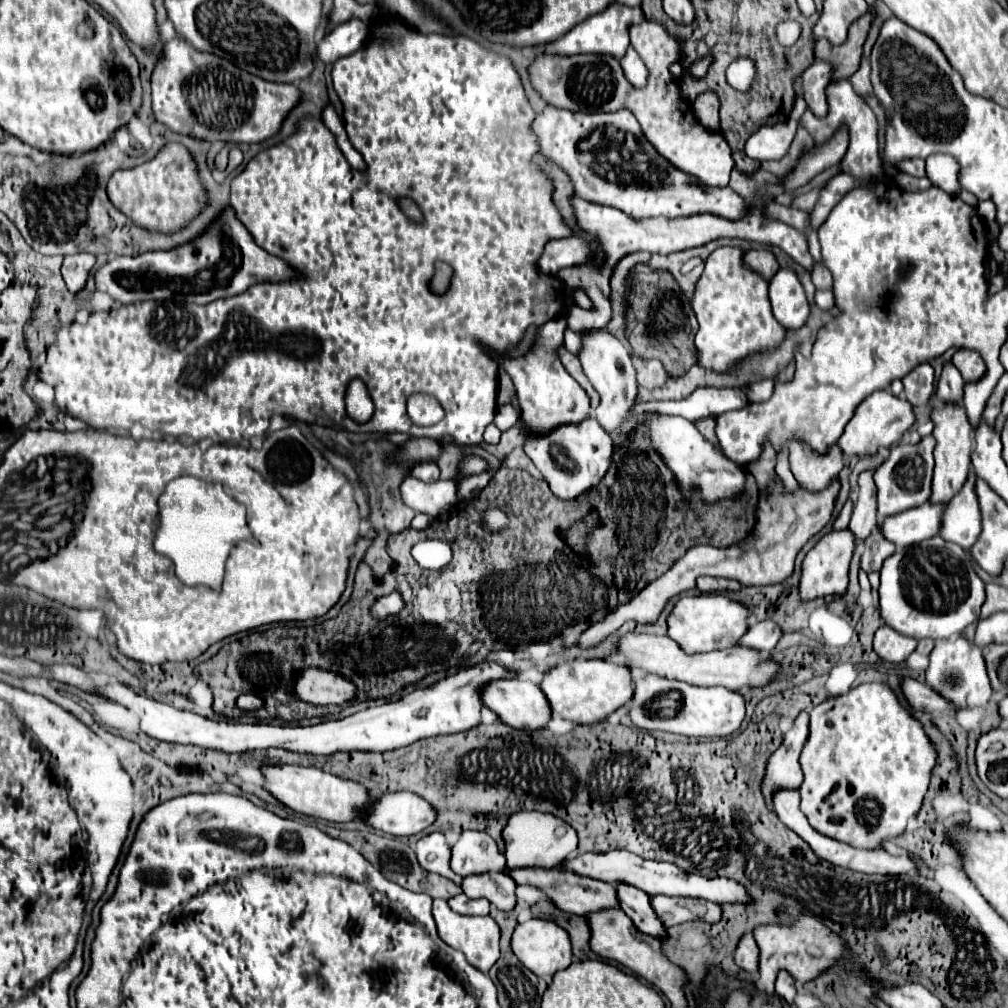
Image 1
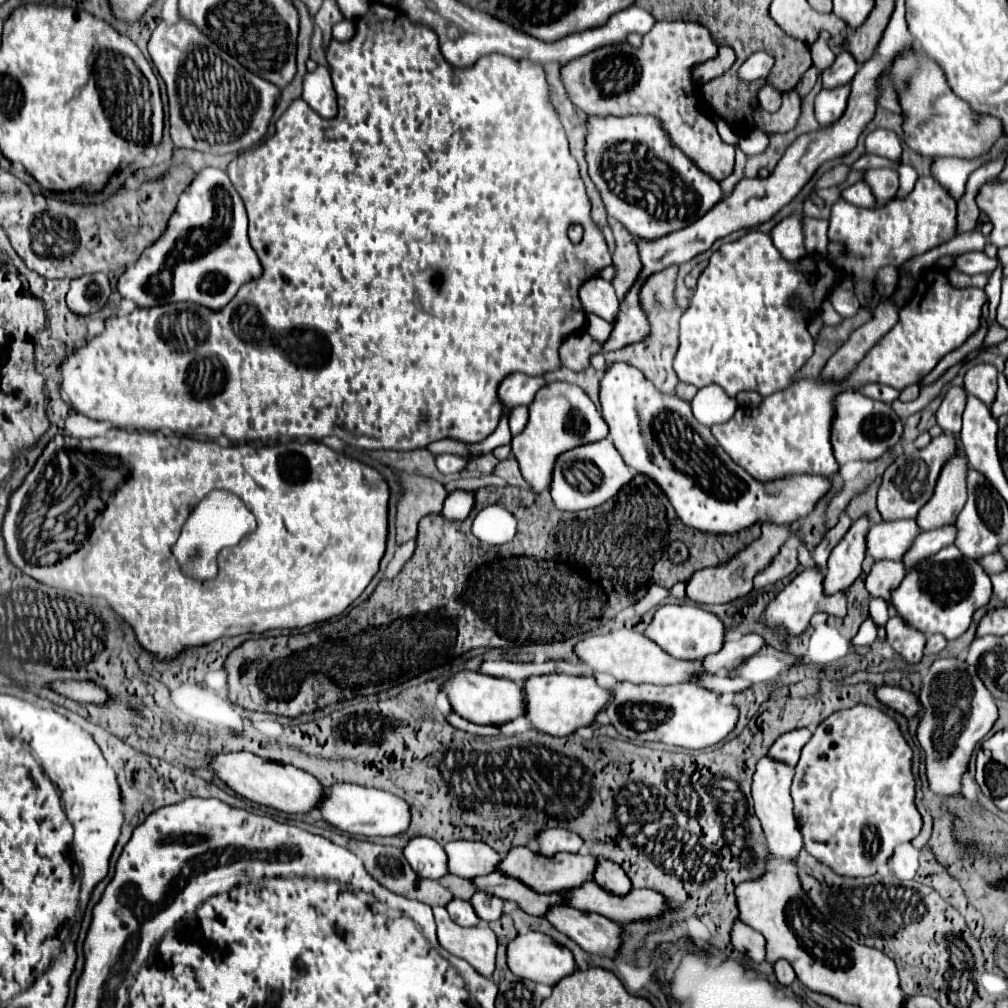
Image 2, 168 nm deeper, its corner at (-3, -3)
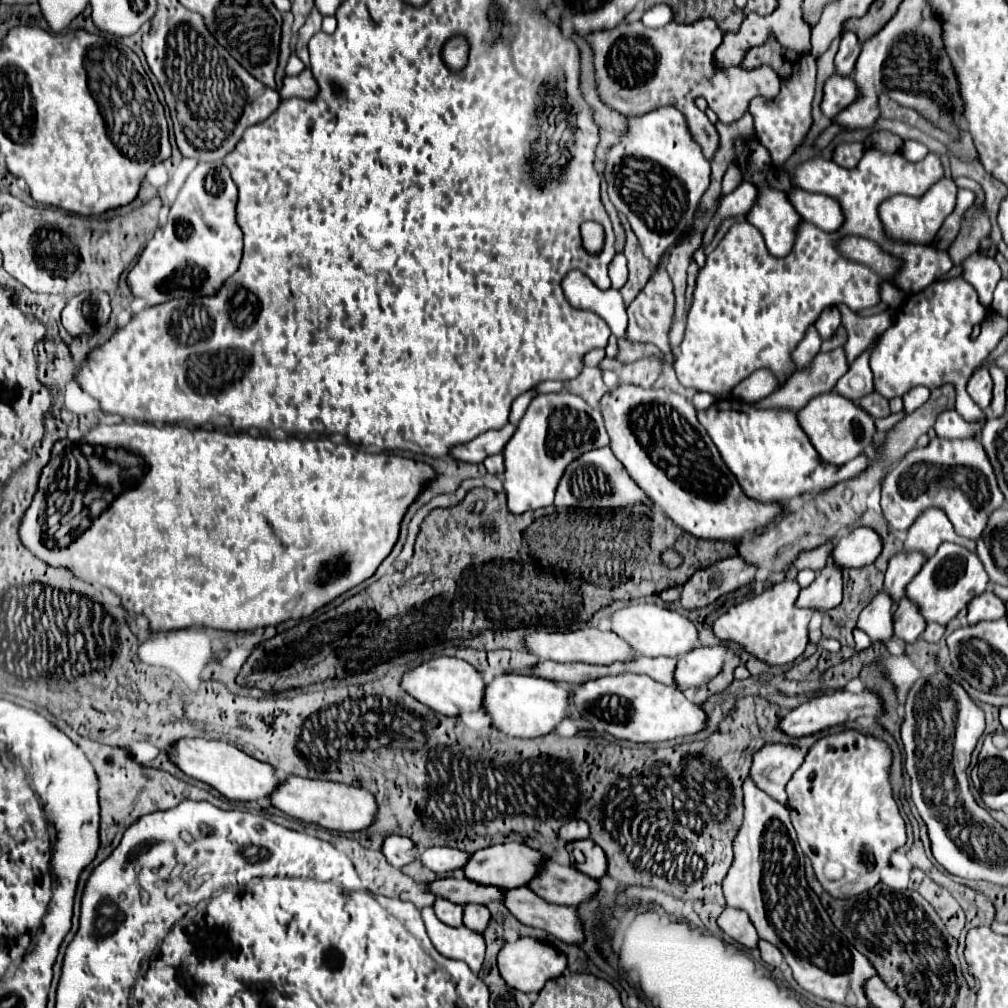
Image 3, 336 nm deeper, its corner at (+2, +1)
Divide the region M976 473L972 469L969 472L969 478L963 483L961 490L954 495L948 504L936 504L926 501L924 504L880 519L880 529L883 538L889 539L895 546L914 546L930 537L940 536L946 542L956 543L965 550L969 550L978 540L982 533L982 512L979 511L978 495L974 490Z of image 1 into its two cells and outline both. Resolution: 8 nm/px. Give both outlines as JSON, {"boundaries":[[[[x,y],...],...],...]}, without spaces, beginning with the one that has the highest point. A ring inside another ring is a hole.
{"boundaries":[[[[972,469],[961,490],[950,499],[943,511],[942,527],[939,528],[942,539],[967,551],[982,533],[982,512],[979,511],[978,495],[974,490],[977,479]]],[[[926,501],[897,515],[881,518],[880,529],[883,538],[889,539],[896,547],[908,547],[939,536],[946,507],[947,504]]]]}

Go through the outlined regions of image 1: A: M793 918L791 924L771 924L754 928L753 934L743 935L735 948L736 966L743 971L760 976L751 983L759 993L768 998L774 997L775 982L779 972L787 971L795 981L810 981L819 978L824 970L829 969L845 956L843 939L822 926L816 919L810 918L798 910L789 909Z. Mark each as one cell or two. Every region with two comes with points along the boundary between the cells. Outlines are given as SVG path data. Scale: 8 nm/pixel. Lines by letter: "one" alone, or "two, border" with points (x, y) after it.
A: two, border (753, 934), (753, 939), (759, 951), (757, 974)

